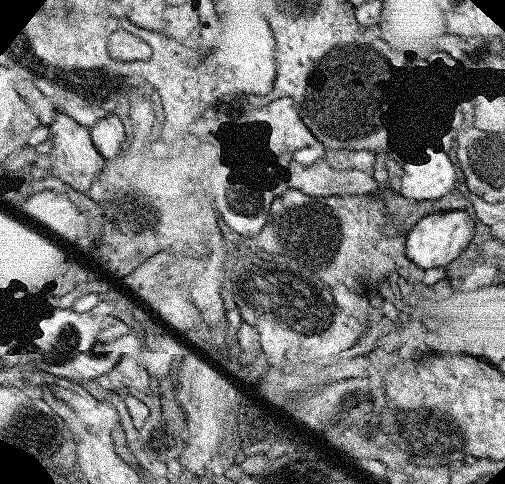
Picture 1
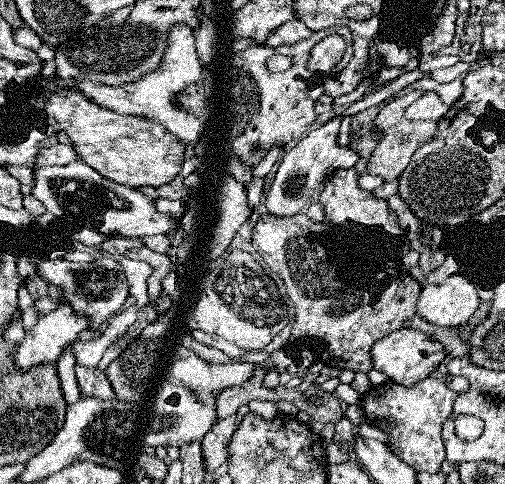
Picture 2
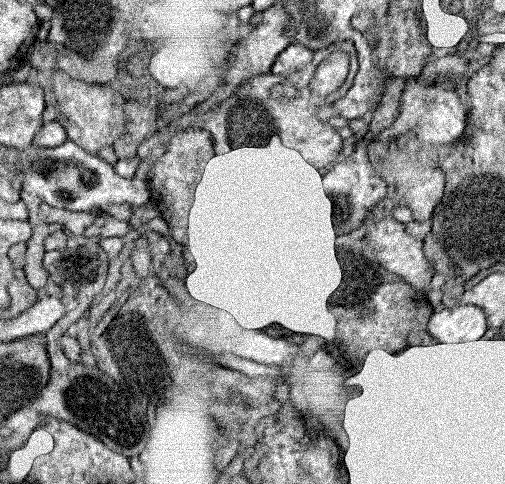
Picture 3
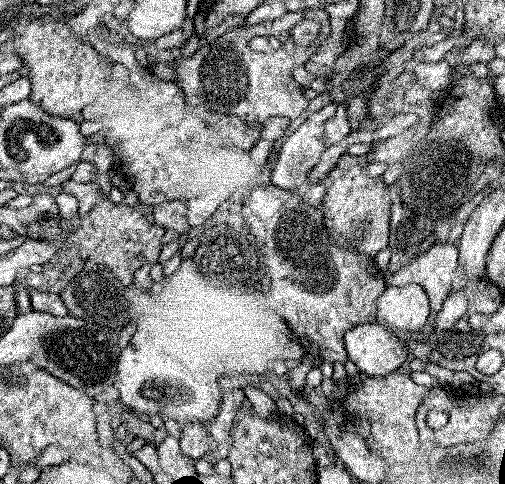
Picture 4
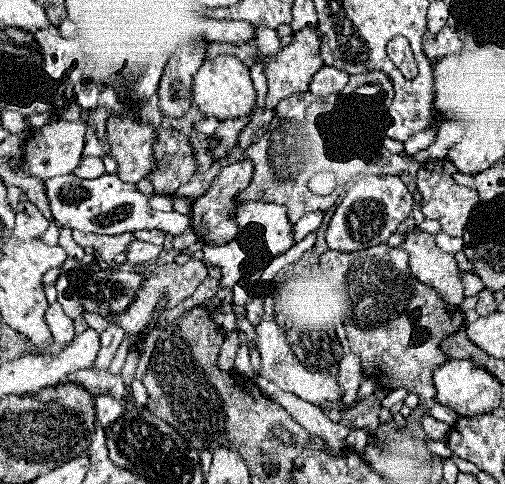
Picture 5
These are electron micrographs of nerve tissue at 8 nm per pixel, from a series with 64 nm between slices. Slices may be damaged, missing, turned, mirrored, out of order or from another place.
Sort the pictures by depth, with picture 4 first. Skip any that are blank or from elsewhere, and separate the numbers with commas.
4, 2, 3, 5, 1

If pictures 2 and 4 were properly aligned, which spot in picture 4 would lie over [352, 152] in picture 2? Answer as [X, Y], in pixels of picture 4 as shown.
[354, 140]

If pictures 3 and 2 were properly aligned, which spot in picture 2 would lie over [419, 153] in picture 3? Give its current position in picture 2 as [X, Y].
[394, 128]

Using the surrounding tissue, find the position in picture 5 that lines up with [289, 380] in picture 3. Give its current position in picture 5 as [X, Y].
[328, 417]

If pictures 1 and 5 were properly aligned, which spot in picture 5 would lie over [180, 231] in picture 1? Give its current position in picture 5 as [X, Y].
[296, 198]

